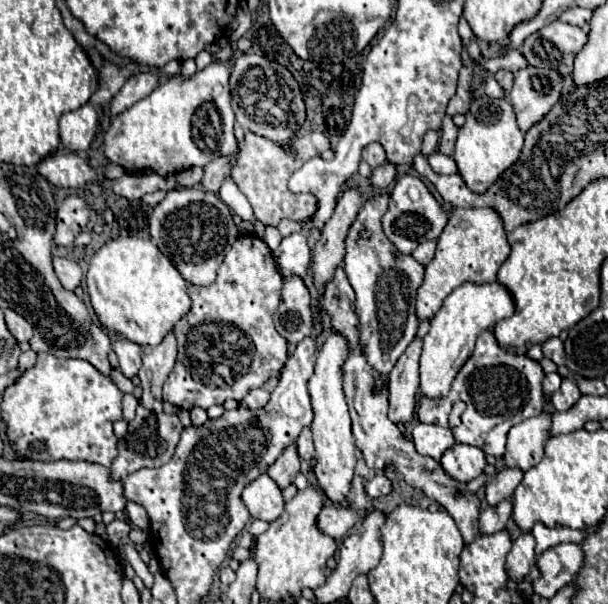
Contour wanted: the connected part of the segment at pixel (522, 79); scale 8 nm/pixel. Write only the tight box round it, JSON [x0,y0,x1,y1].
[509,66,563,132]

